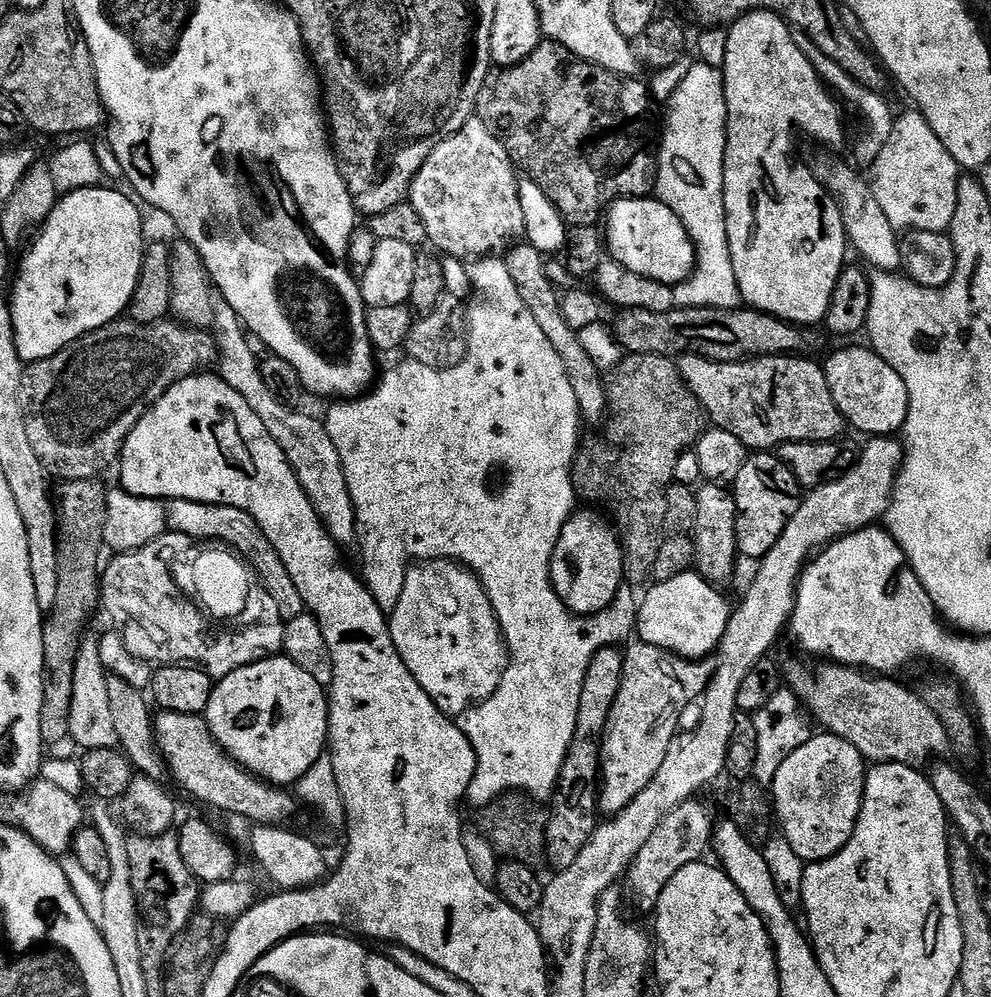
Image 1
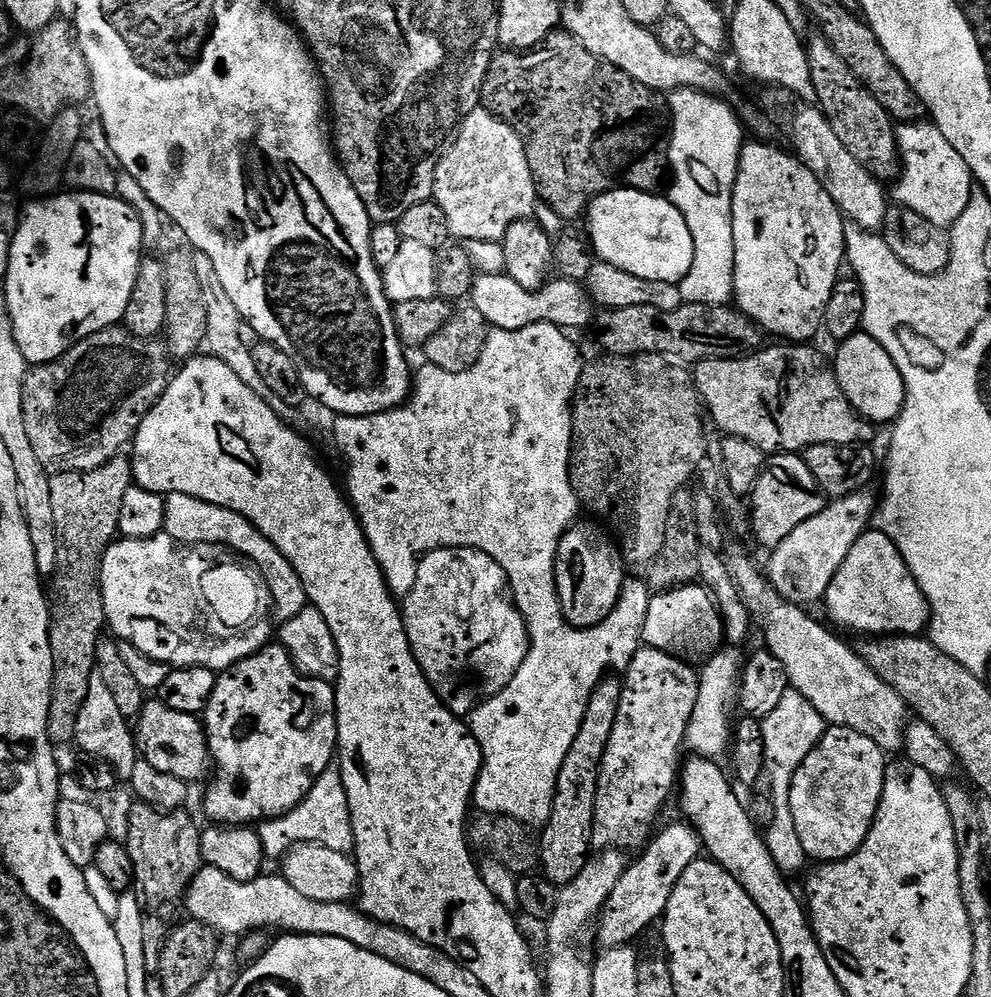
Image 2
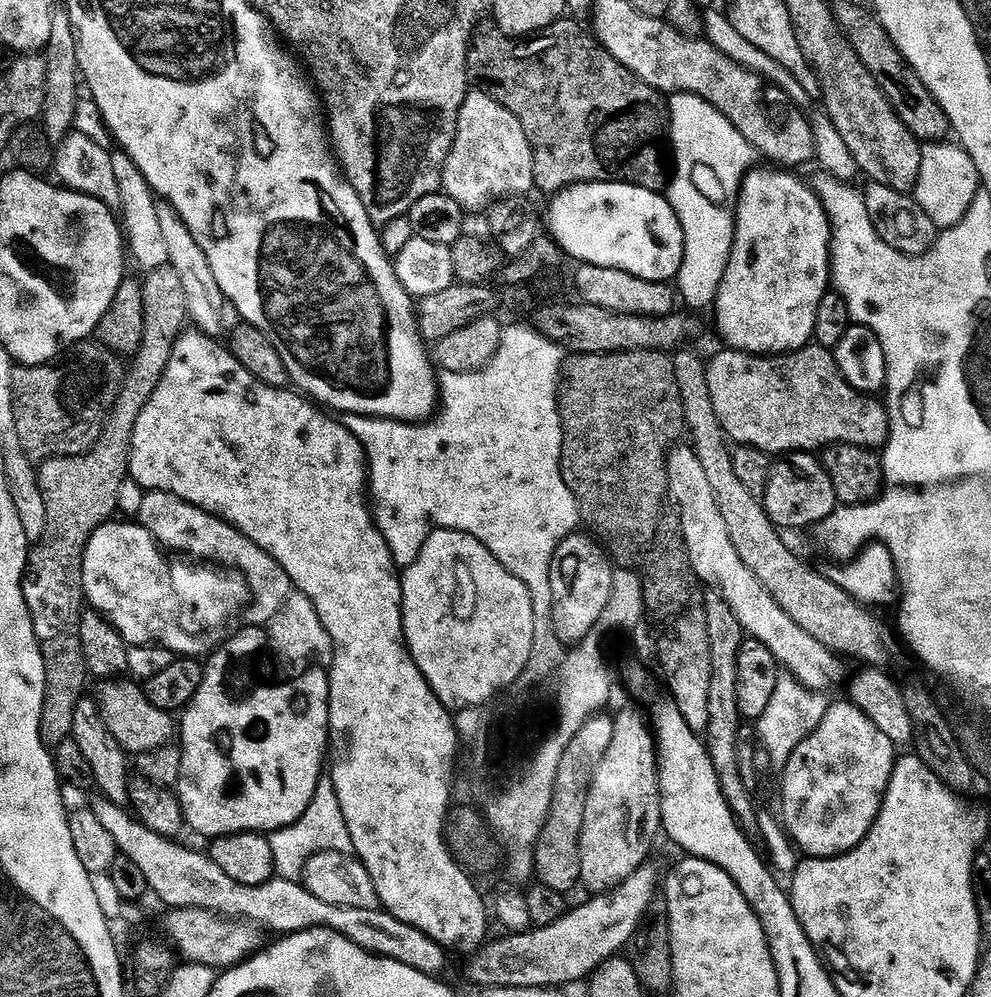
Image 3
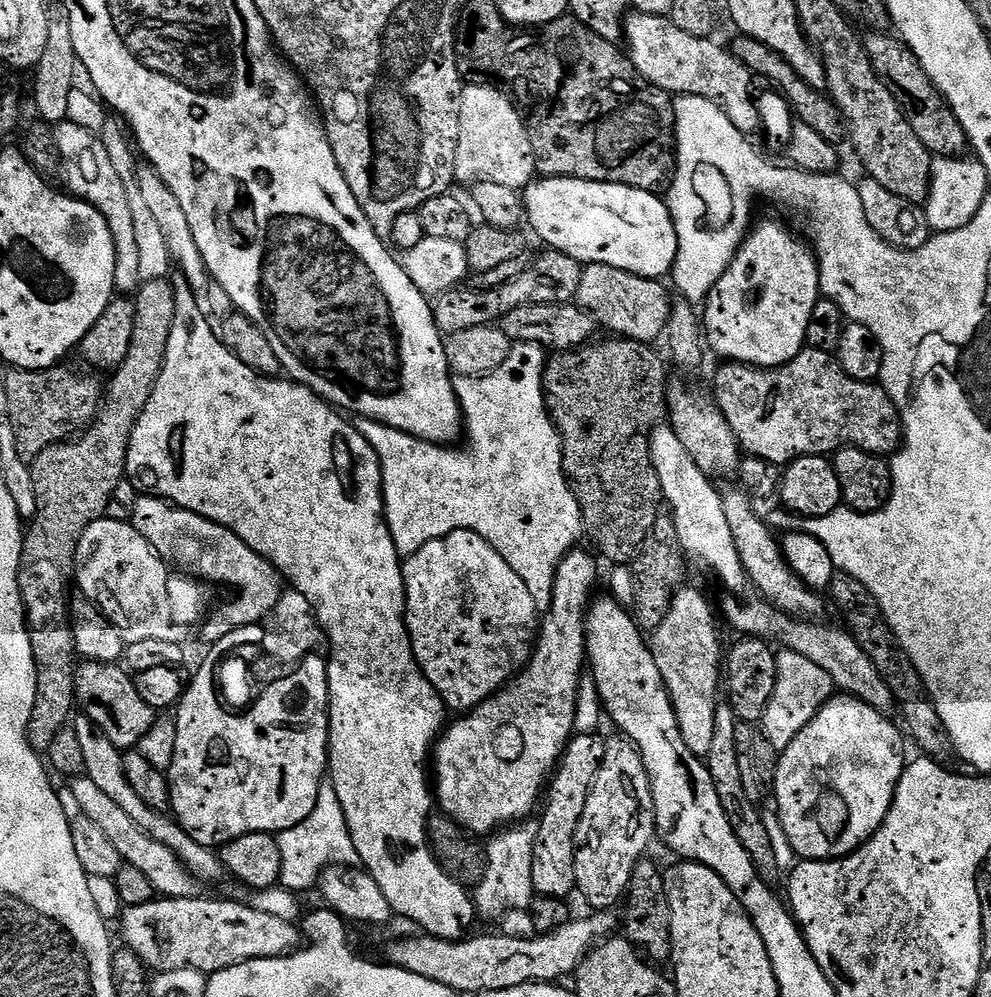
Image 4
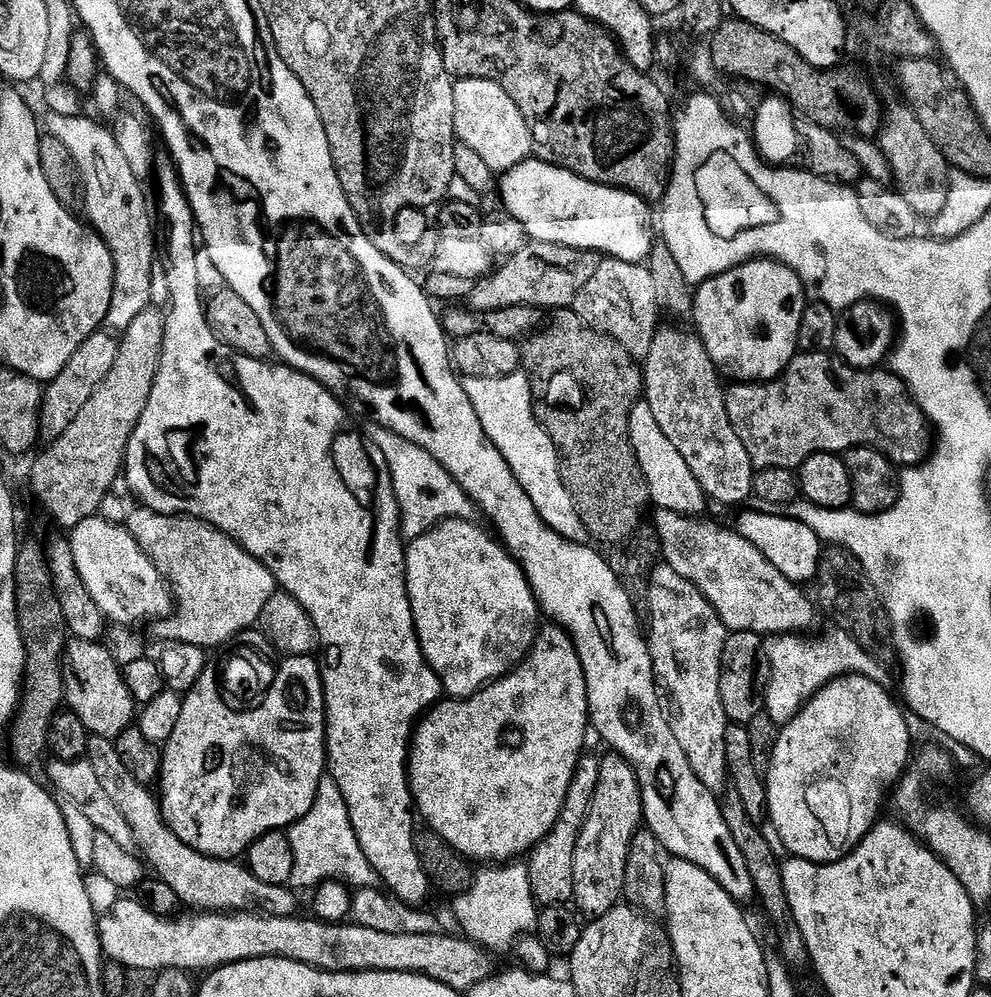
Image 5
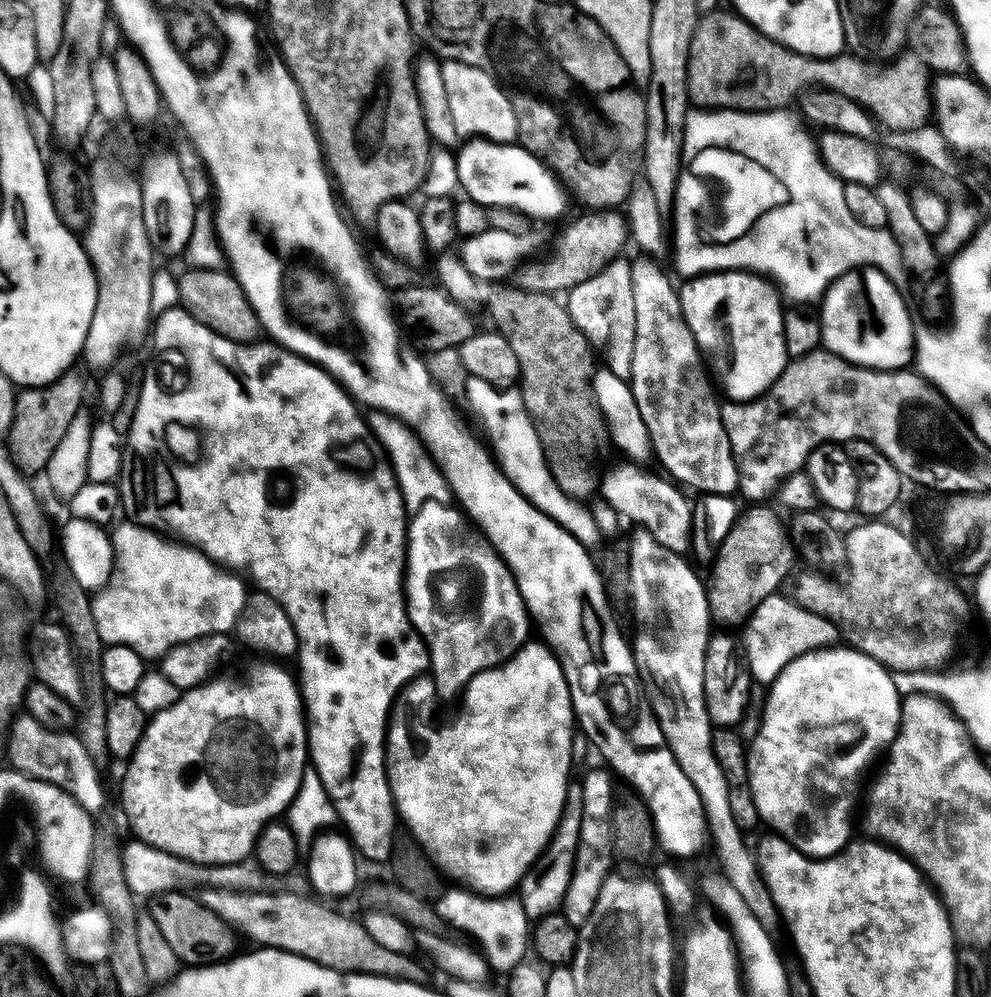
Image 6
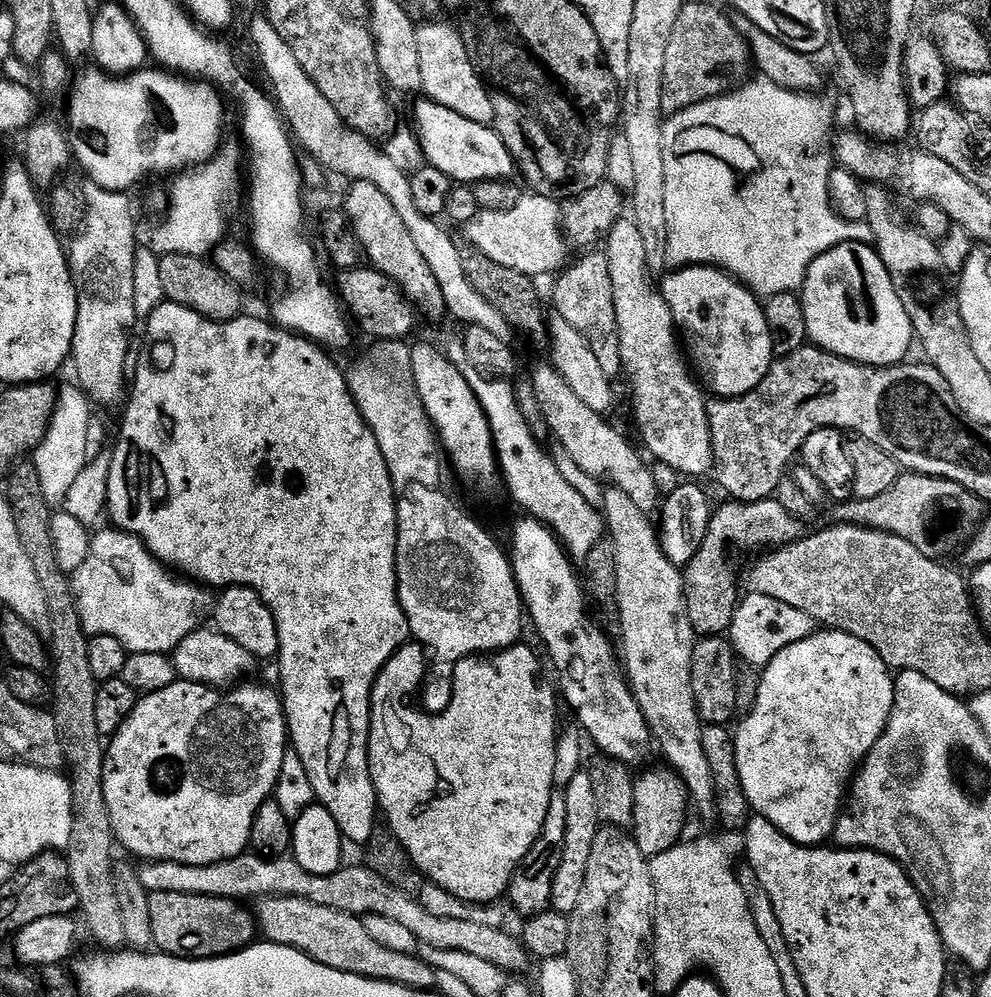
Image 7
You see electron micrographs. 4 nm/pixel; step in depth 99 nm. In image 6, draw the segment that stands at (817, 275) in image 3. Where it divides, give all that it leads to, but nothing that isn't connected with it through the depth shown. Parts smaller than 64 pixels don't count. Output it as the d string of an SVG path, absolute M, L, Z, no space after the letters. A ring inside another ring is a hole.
M747 270L713 272L689 279L685 284L688 285L679 289L684 317L698 342L701 353L710 361L711 371L723 395L725 397L728 395L727 399L732 402L756 400L759 396L766 395L776 385L778 378L788 369L790 363L786 338L786 309L784 310L785 301L782 299L781 289L771 279Z

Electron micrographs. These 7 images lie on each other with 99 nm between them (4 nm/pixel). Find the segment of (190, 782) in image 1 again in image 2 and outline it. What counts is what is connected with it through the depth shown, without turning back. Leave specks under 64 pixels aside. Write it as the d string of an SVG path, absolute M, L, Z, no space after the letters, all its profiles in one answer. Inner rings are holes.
M155 698L149 699L140 715L135 717L134 748L144 755L141 756L143 763L154 766L154 770L162 770L162 774L174 774L174 778L185 782L209 775L210 753L201 721L196 716L170 710L170 706Z

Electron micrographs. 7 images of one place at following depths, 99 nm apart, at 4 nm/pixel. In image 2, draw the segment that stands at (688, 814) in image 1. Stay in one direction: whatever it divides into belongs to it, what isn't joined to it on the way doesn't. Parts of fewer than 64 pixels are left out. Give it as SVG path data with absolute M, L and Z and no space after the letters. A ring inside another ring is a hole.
M687 822L679 823L668 824L660 833L656 832L639 853L641 856L625 867L622 878L618 878L618 886L614 886L610 898L604 903L599 921L601 945L623 947L646 931L655 920L657 923L663 917L670 894L678 878L682 878L686 866L701 859L702 845L695 828Z

